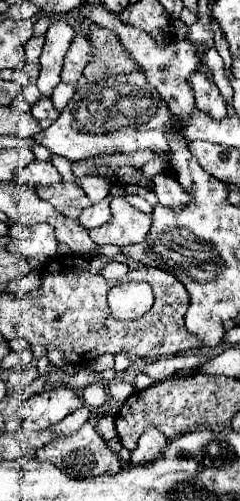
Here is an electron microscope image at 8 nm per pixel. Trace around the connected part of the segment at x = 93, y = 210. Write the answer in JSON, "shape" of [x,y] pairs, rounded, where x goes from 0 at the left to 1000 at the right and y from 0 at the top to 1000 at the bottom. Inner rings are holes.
{"shape":[[[429,397],[429,401],[379,409],[371,417],[354,417],[329,433],[329,445],[346,445],[363,457],[396,457],[396,453],[454,445],[454,437],[471,437],[463,417],[454,417],[454,401]]]}

